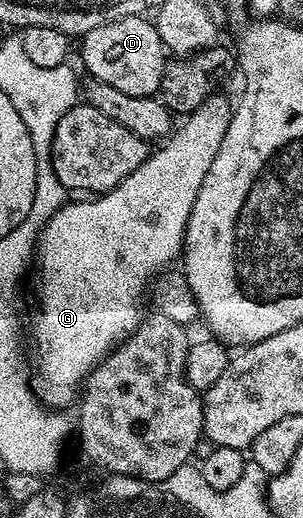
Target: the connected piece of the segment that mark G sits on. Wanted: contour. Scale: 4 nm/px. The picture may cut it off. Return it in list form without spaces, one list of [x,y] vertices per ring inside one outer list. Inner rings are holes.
[[[215,93],[208,96],[204,101],[204,105],[200,105],[195,111],[189,112],[189,114],[183,118],[186,120],[184,120],[179,127],[177,124],[177,126],[173,128],[169,138],[159,146],[163,147],[160,148],[155,155],[154,152],[147,154],[146,160],[140,165],[140,169],[136,169],[131,175],[124,177],[124,181],[120,181],[120,185],[116,185],[111,191],[103,191],[95,194],[93,197],[83,198],[86,199],[83,203],[68,201],[49,221],[46,222],[45,229],[43,229],[41,235],[38,236],[36,258],[32,267],[34,270],[33,275],[35,274],[34,299],[38,302],[38,312],[34,315],[34,343],[38,346],[36,394],[39,400],[41,400],[47,408],[62,409],[65,408],[65,403],[72,402],[71,404],[73,404],[87,376],[90,375],[94,368],[97,367],[98,364],[118,346],[118,344],[124,342],[124,340],[126,340],[126,338],[138,327],[138,324],[142,322],[144,318],[144,310],[142,311],[142,294],[144,294],[145,291],[147,294],[152,280],[162,275],[162,273],[173,264],[170,262],[172,262],[174,258],[174,262],[179,258],[180,252],[182,251],[182,239],[186,235],[186,222],[192,213],[192,205],[196,201],[196,193],[200,193],[200,185],[208,173],[212,161],[216,161],[216,153],[220,153],[220,141],[224,141],[224,133],[228,133],[231,114],[231,100],[226,100],[225,97],[222,96],[222,93]]]

